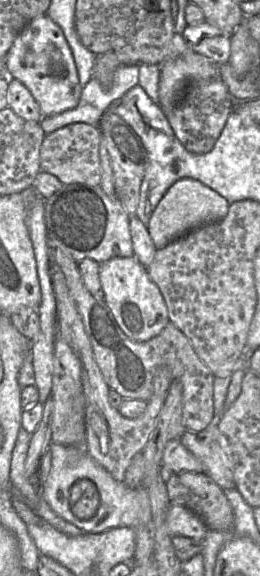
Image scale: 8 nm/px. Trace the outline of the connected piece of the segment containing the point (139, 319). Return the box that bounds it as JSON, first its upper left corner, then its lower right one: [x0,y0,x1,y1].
[99,256,170,341]

